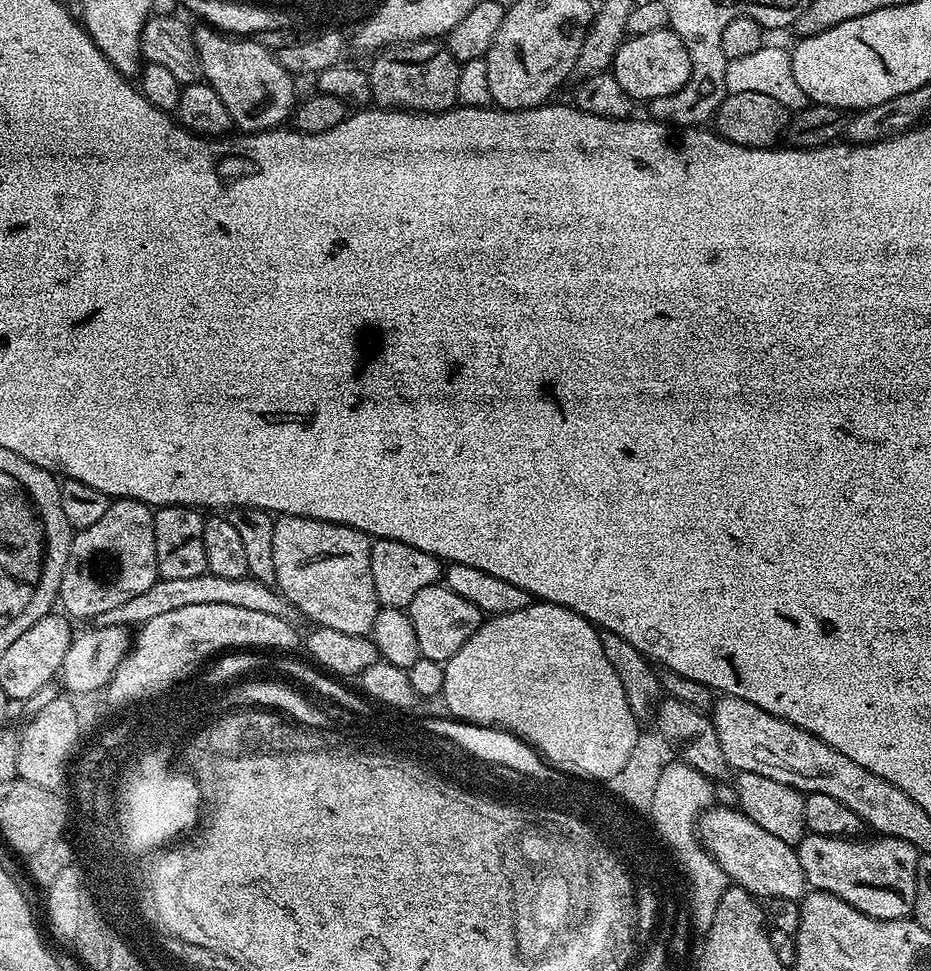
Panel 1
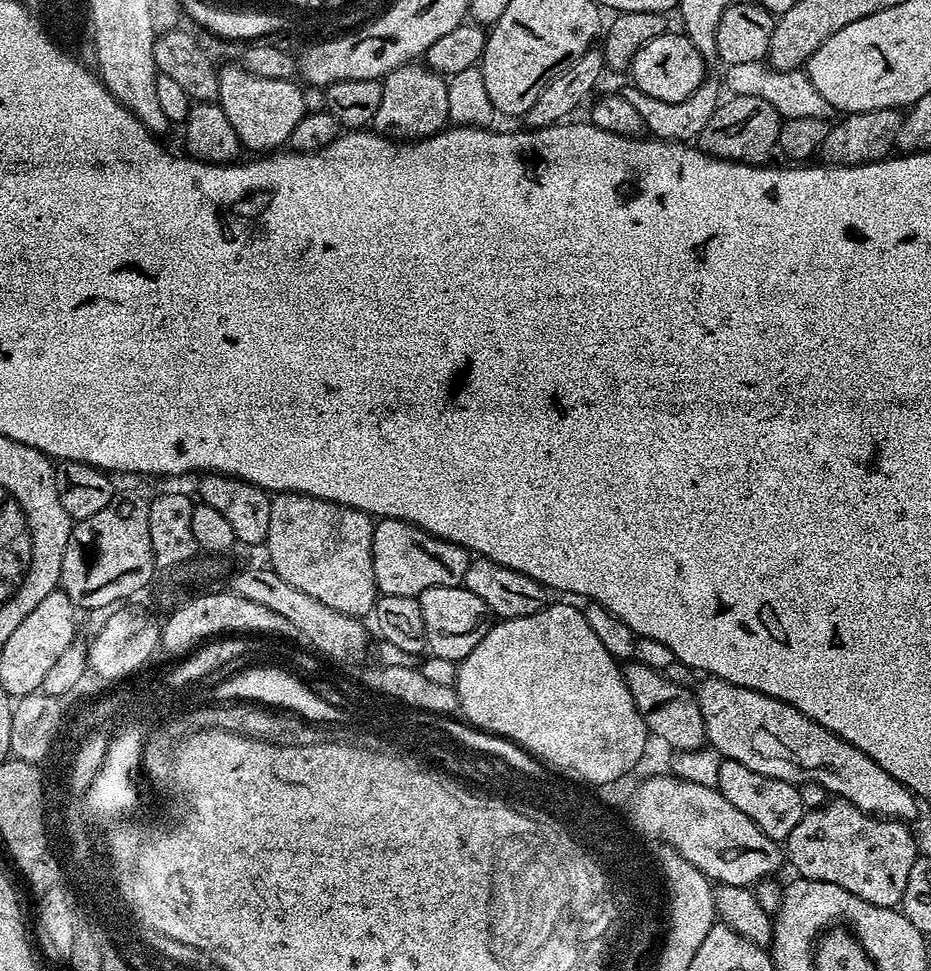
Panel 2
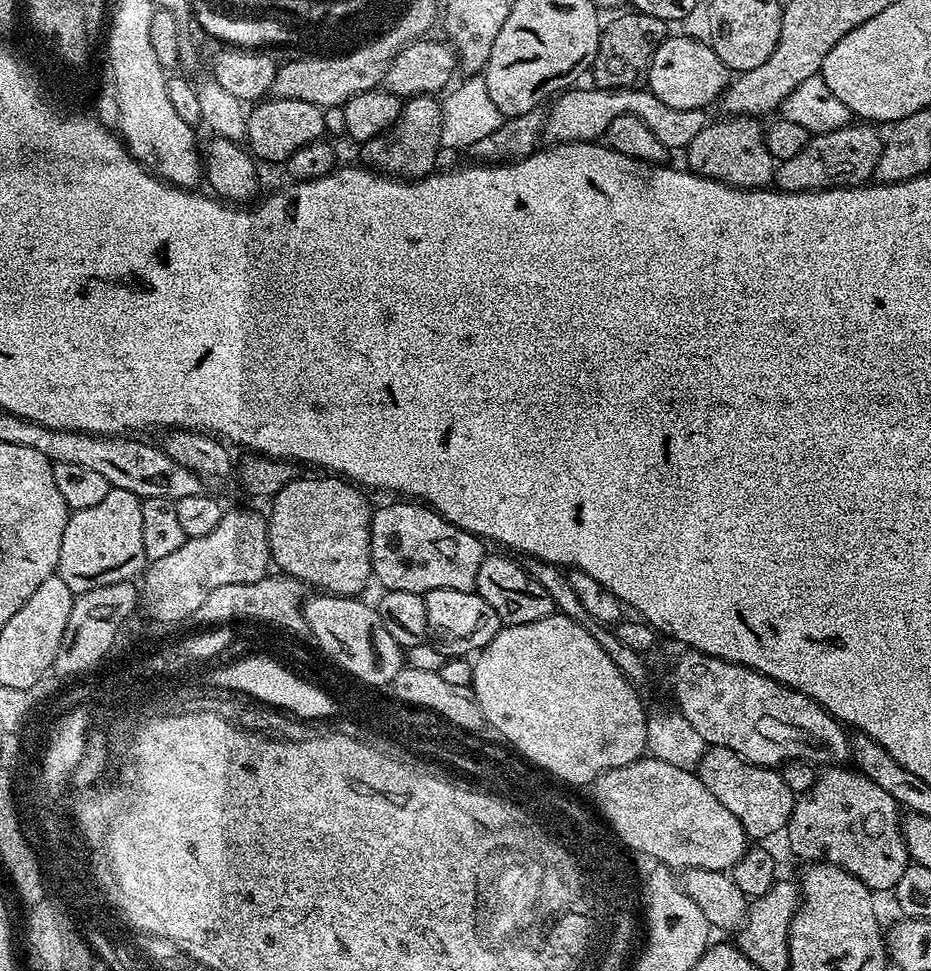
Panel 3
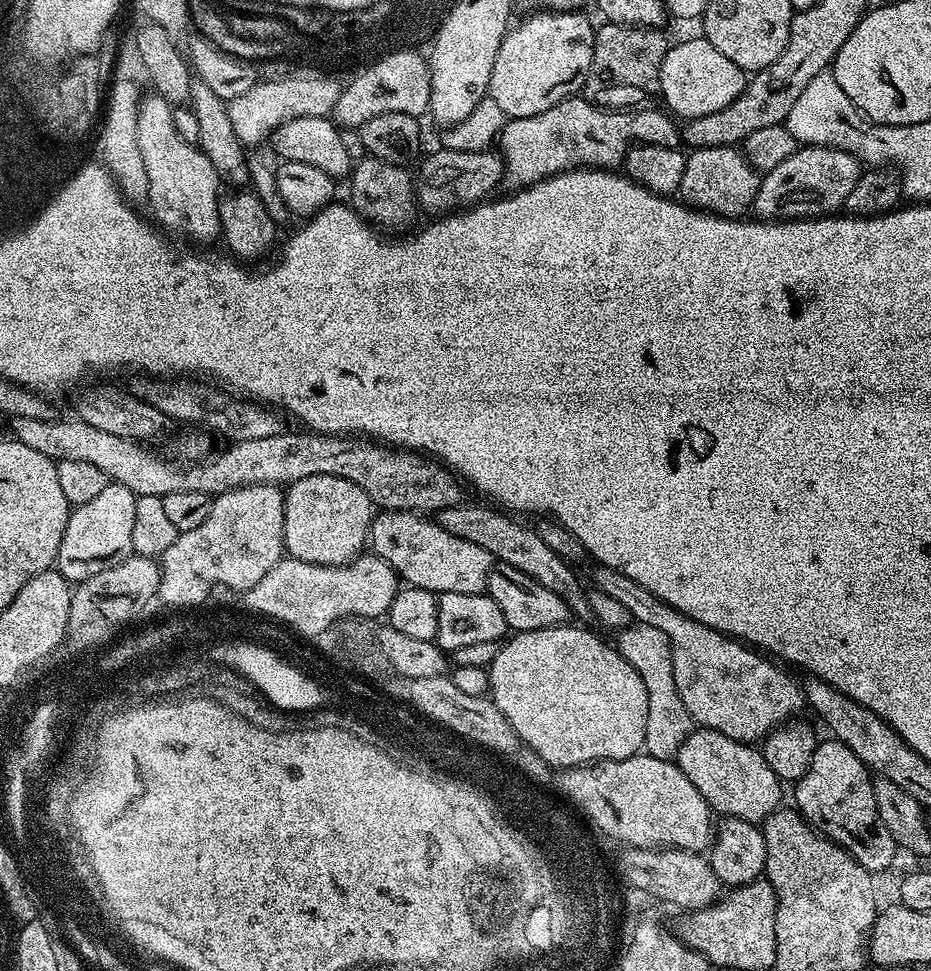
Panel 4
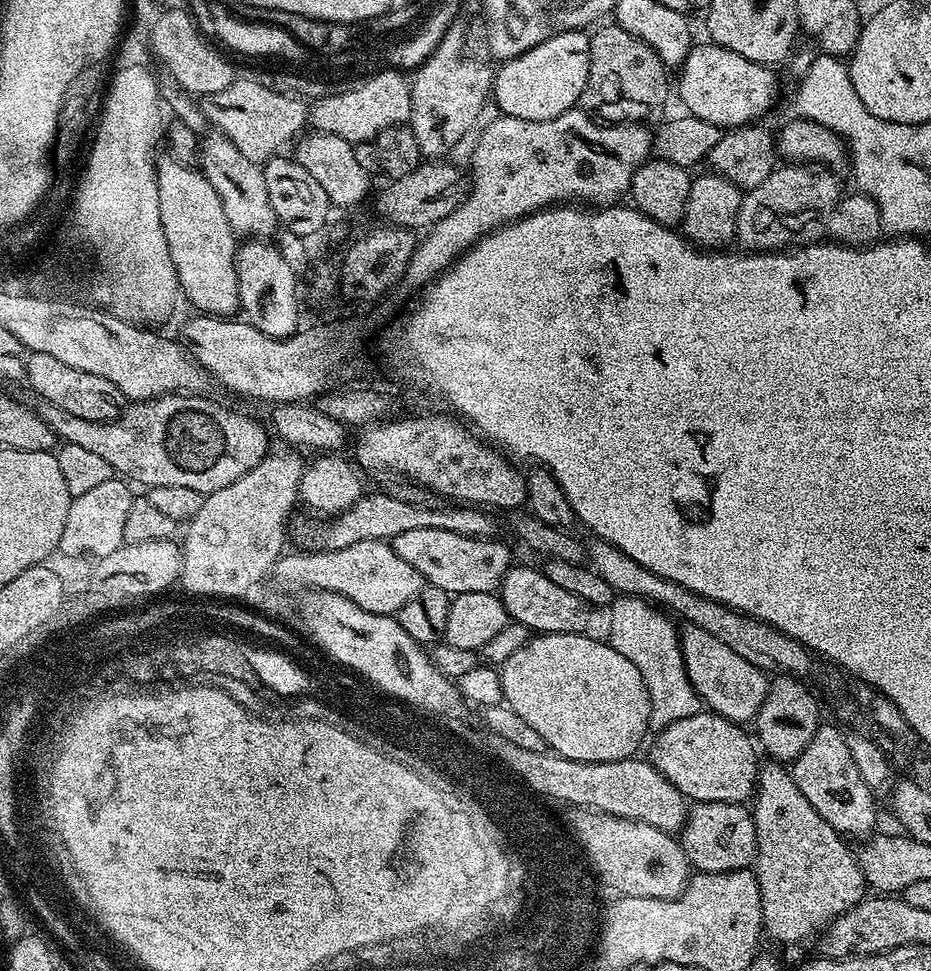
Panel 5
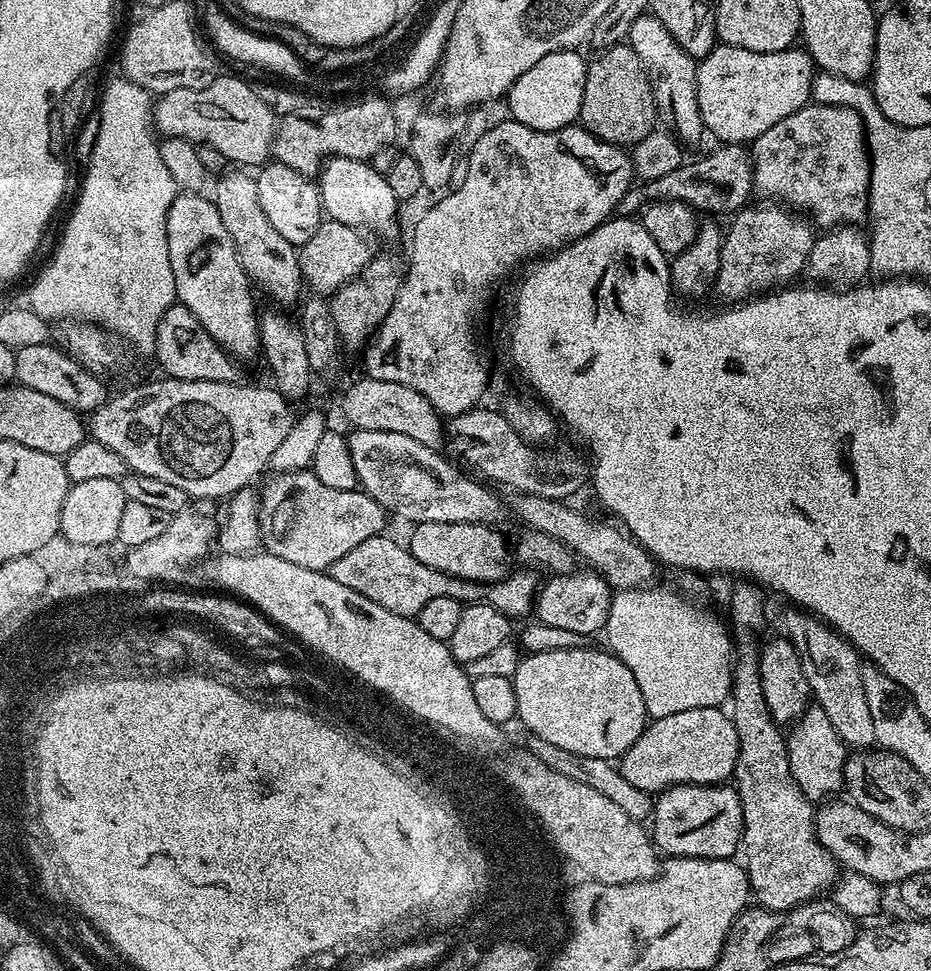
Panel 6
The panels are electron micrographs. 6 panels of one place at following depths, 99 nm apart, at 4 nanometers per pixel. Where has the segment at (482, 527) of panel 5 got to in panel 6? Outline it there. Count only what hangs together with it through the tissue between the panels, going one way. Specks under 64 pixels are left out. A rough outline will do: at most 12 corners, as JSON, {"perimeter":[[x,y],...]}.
{"perimeter":[[311,470],[259,489],[263,551],[323,572],[385,531],[367,492]]}

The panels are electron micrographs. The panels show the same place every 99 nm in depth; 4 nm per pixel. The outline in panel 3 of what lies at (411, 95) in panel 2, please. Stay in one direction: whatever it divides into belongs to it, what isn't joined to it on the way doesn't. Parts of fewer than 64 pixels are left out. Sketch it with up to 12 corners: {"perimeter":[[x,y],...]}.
{"perimeter":[[409,96],[387,132],[363,141],[369,169],[418,180],[437,167],[442,110]]}

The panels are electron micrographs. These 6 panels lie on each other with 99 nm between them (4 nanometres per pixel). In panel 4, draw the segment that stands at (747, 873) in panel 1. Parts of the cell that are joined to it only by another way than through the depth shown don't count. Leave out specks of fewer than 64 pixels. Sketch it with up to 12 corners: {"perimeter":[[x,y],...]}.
{"perimeter":[[645,752],[561,769],[559,790],[633,848],[705,851],[714,814]]}

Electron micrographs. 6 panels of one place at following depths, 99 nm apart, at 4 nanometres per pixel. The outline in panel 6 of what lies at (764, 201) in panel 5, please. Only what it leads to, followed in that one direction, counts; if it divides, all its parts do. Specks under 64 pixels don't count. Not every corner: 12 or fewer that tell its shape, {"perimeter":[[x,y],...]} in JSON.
{"perimeter":[[749,203],[724,232],[714,292],[743,302],[805,271],[814,228]]}

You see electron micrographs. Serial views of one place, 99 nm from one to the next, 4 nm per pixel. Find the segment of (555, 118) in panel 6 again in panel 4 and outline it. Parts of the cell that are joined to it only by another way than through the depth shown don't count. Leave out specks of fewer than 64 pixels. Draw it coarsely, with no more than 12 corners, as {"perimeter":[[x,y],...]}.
{"perimeter":[[536,10],[498,46],[488,96],[505,117],[583,89],[594,24]]}

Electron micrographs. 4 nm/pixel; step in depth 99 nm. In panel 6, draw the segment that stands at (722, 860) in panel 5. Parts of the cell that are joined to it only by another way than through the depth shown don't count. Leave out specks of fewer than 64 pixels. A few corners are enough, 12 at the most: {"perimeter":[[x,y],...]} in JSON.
{"perimeter":[[675,784],[650,808],[661,853],[737,855],[735,787]]}

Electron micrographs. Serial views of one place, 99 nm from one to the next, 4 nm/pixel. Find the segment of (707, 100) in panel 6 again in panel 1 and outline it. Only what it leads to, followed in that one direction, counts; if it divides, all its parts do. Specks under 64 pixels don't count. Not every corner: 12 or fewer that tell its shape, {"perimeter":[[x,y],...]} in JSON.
{"perimeter":[[668,26],[629,35],[611,74],[636,102],[674,94],[692,69]]}

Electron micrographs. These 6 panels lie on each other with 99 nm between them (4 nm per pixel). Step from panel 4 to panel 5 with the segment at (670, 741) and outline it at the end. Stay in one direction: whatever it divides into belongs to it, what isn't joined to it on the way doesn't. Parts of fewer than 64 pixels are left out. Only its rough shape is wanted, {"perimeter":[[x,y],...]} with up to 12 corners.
{"perimeter":[[617,595],[607,643],[638,666],[651,727],[701,711],[681,633],[659,607]]}

